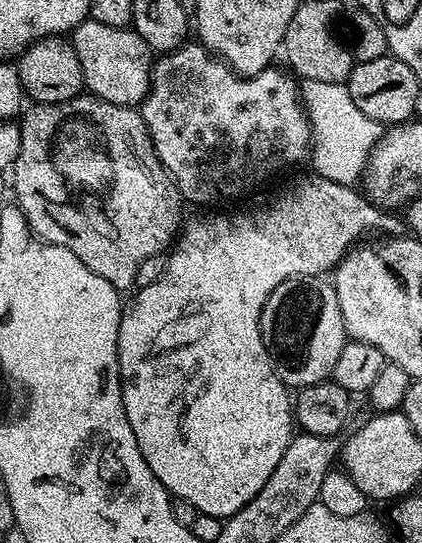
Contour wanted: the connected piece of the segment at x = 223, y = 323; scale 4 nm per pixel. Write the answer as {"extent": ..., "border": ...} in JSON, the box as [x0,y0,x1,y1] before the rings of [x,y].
{"extent":[117,173,406,520],"border":[[[316,173],[301,175],[281,187],[270,199],[257,203],[254,207],[245,207],[242,211],[233,211],[230,215],[201,215],[182,226],[171,250],[165,260],[165,272],[159,281],[140,288],[133,300],[121,312],[119,325],[119,341],[117,342],[117,360],[121,374],[121,396],[123,409],[127,413],[127,421],[131,421],[131,433],[135,433],[135,441],[139,441],[139,453],[143,453],[143,461],[151,465],[151,473],[159,477],[162,485],[169,490],[173,499],[191,501],[195,509],[202,515],[214,515],[216,519],[226,520],[243,505],[247,505],[267,485],[267,477],[275,473],[275,465],[279,465],[279,457],[287,449],[289,440],[295,434],[295,420],[291,406],[291,395],[284,381],[277,376],[271,357],[263,345],[261,336],[261,314],[263,305],[267,305],[267,297],[283,285],[283,281],[295,279],[298,275],[321,275],[345,258],[347,252],[358,242],[360,235],[368,231],[389,231],[390,236],[401,237],[406,234],[405,220],[400,214],[390,213],[378,207],[367,198],[356,186],[347,183],[327,181],[327,177]]]}

